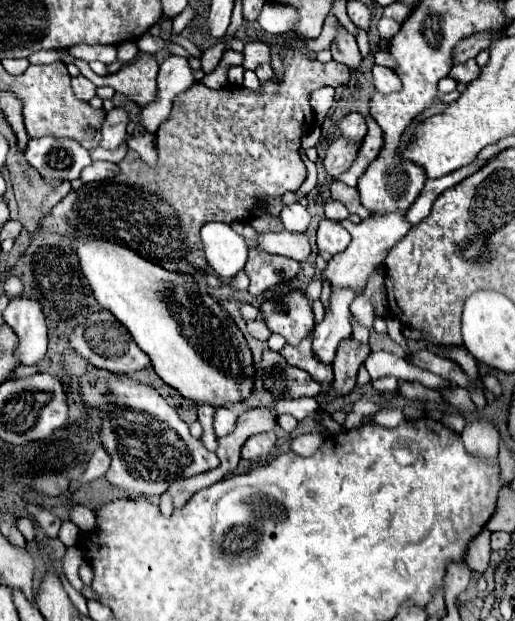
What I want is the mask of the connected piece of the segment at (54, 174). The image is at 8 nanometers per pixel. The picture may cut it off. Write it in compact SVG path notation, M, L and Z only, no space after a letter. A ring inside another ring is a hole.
M50 136L28 140L24 156L46 182L76 180L80 172L92 164L86 148L74 140L56 140Z

